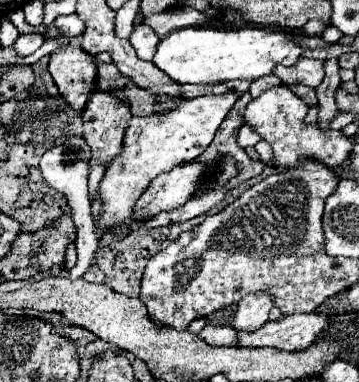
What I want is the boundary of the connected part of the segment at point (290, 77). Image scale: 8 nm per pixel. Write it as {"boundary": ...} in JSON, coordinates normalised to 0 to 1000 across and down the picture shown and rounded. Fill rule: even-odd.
{"boundary":[[[844,152],[827,173],[805,173],[805,178],[772,173],[772,183],[760,194],[777,199],[788,209],[788,220],[799,220],[799,225],[850,220],[866,230],[883,230],[905,204],[900,157],[872,157],[872,152]]]}

